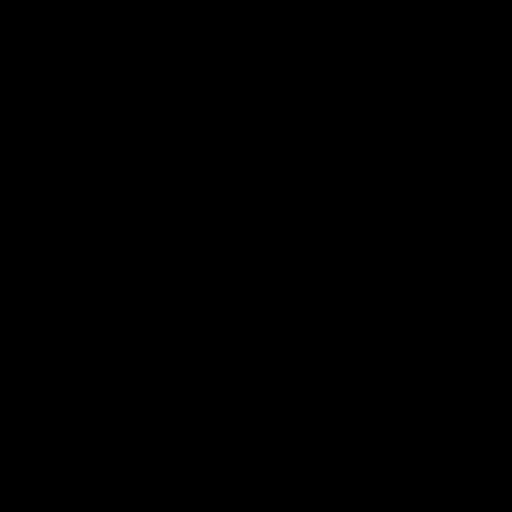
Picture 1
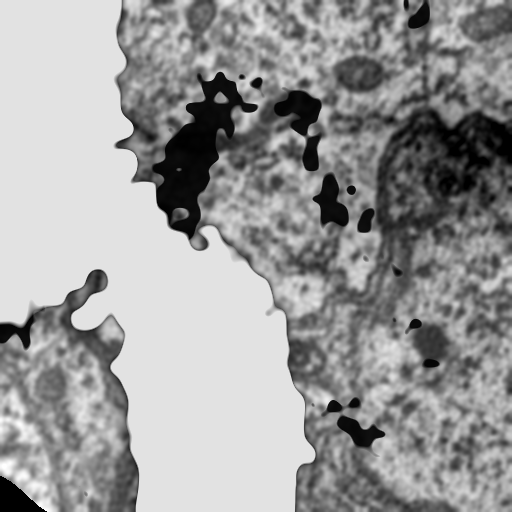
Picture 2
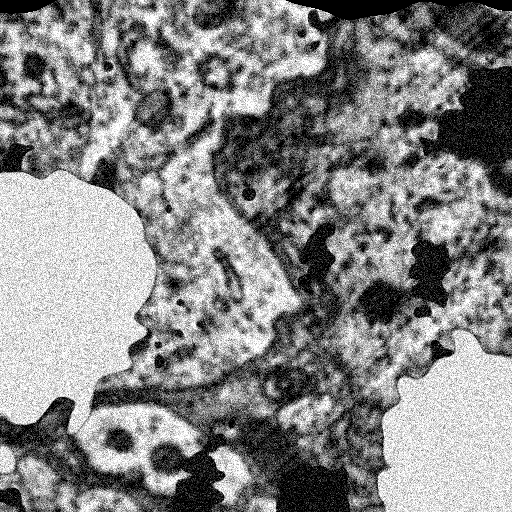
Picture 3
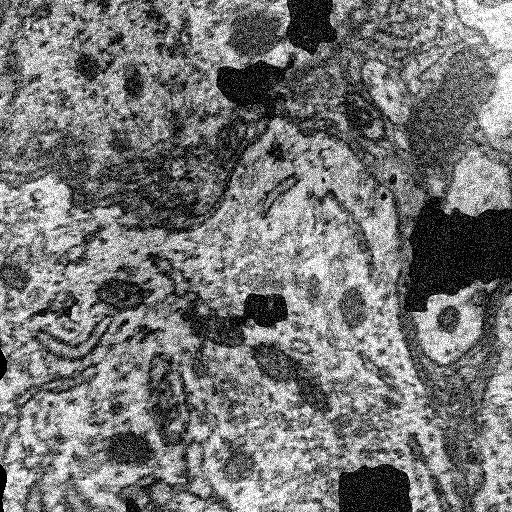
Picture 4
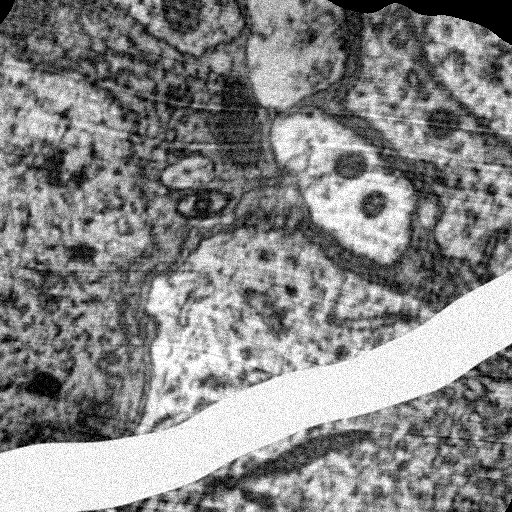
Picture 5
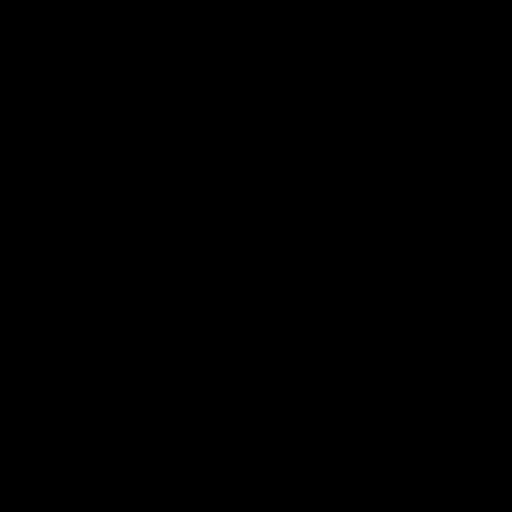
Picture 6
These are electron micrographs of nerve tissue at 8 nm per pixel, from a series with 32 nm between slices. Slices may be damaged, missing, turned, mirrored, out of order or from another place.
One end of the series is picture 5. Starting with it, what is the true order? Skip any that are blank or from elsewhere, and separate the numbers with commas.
5, 2, 3, 4

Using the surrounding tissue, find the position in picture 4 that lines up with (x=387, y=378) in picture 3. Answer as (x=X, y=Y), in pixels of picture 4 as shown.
(x=337, y=5)

